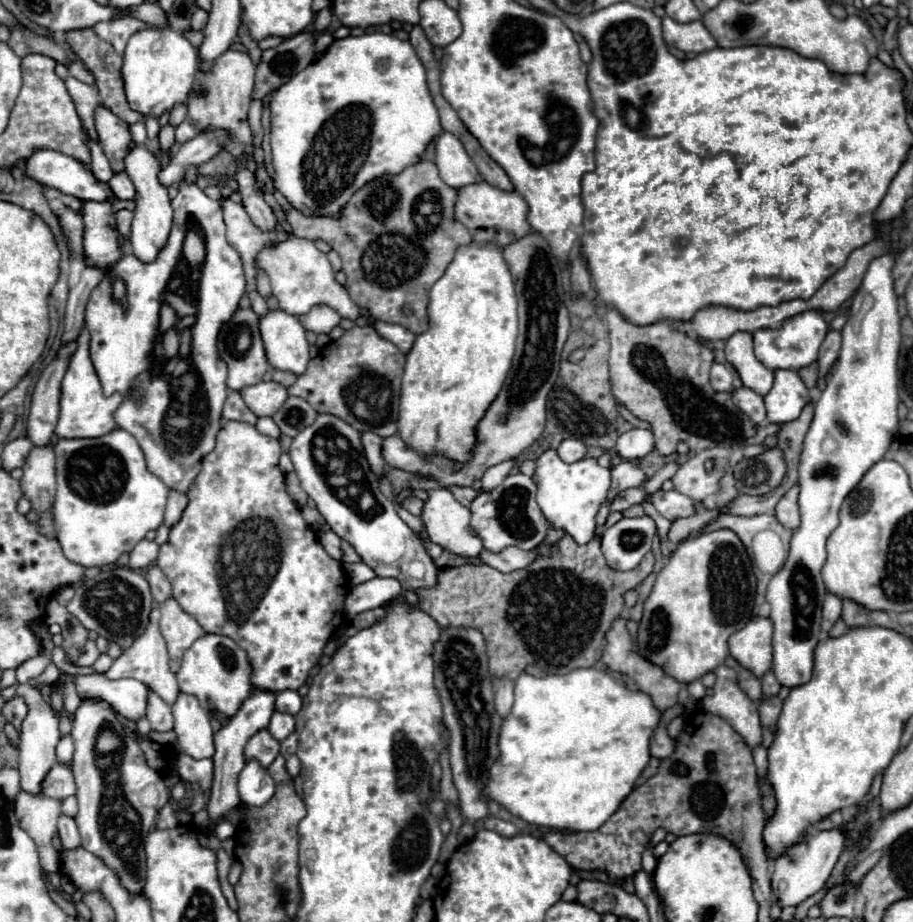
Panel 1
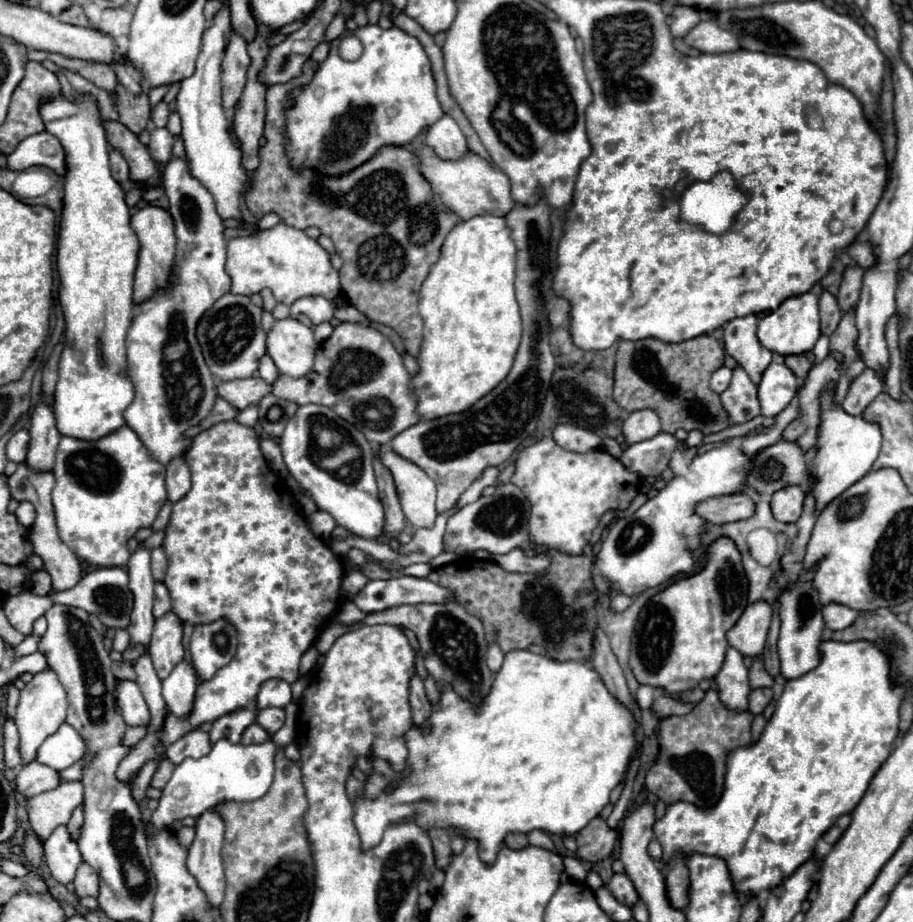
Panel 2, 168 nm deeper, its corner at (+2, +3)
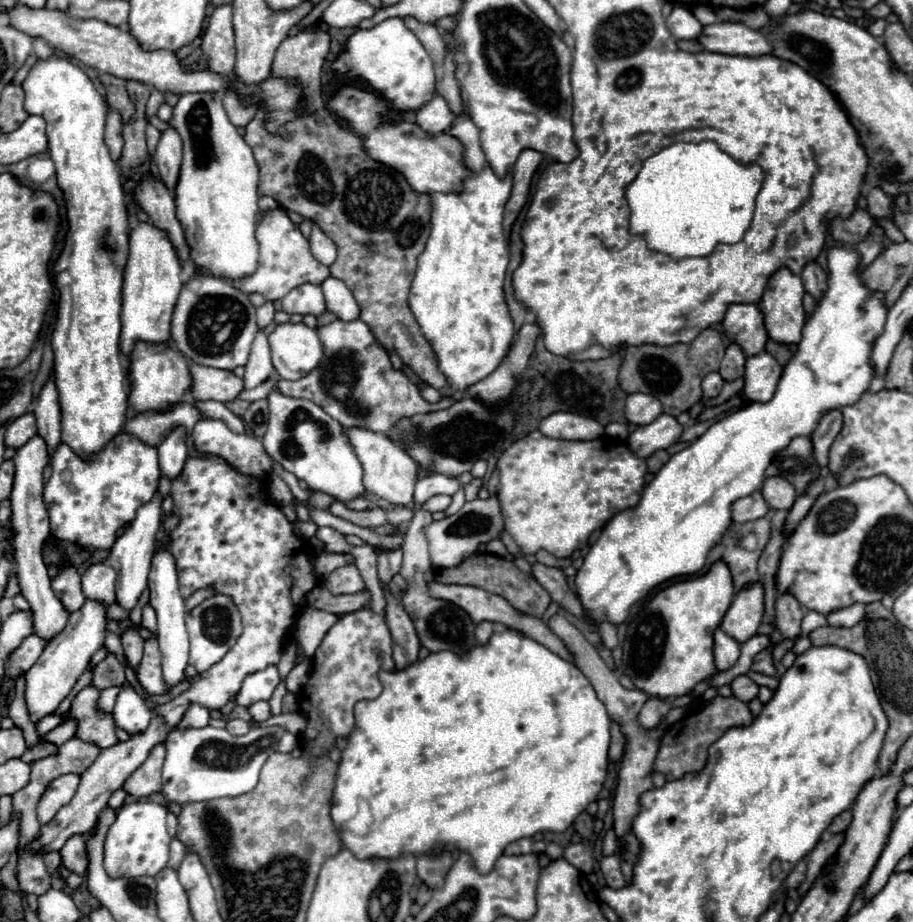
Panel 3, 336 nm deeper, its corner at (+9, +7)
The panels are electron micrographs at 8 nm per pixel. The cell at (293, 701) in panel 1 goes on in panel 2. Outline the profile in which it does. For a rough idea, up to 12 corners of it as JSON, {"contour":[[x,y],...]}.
{"contour":[[272,678],[260,686],[258,708],[284,708],[292,700],[290,684]]}

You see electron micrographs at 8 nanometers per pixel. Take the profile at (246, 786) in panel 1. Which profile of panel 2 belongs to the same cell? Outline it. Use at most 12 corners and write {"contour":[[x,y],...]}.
{"contour":[[218,740],[184,758],[150,826],[262,798],[278,746]]}

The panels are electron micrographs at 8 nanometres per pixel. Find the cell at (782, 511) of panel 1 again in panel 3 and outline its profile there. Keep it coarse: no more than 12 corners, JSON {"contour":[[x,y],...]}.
{"contour":[[767,478],[761,494],[769,508],[791,510],[797,498],[787,480]]}

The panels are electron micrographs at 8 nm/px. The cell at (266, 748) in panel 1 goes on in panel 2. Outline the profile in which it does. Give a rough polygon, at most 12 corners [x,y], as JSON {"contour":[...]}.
{"contour":[[248,726],[242,734],[242,744],[268,740],[268,732],[260,726]]}

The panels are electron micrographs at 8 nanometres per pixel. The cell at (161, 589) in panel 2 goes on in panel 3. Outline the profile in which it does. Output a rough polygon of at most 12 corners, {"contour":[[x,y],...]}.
{"contour":[[151,604],[143,608],[141,626],[151,632],[157,628],[157,614]]}

